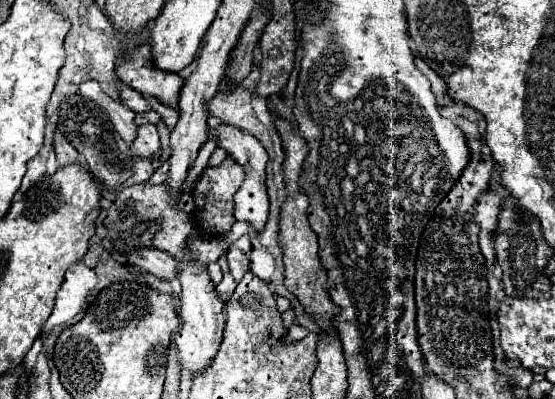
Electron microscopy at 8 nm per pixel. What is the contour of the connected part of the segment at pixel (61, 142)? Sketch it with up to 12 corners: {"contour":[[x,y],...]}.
{"contour":[[61,132],[53,134],[53,150],[61,166],[77,162],[73,144]]}

